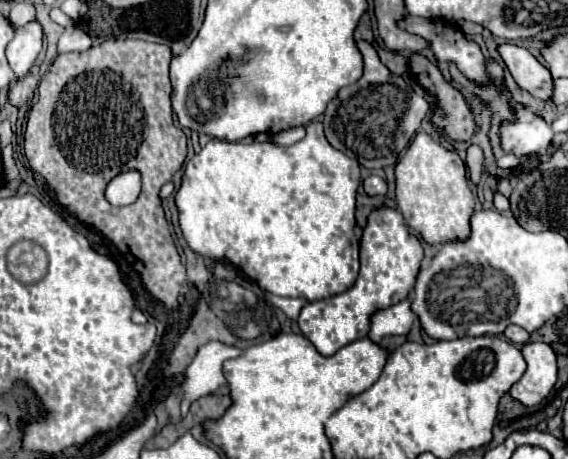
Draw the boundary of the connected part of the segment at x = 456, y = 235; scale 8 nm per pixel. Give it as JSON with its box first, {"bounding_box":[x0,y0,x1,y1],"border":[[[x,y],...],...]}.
{"bounding_box":[396,133,476,245],"border":[[[418,133],[406,155],[396,165],[396,207],[408,227],[428,245],[464,241],[470,237],[470,217],[476,199],[468,187],[466,165],[462,159],[436,143],[430,135]]]}

